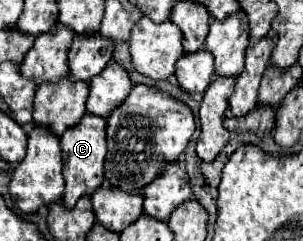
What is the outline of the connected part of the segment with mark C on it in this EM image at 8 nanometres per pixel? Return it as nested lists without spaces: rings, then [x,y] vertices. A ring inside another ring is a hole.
[[[84,114],[82,120],[72,126],[70,130],[66,130],[66,134],[62,134],[60,138],[60,146],[62,146],[62,174],[66,180],[66,188],[64,188],[64,206],[72,208],[82,196],[90,196],[98,186],[102,186],[102,162],[106,156],[106,120],[92,116],[92,114]]]

